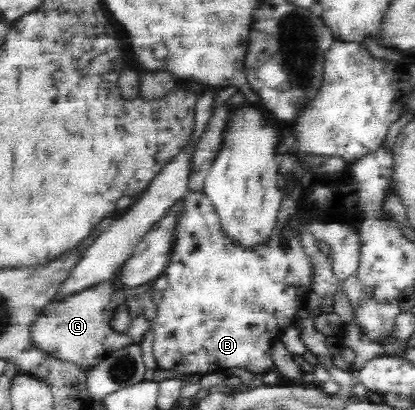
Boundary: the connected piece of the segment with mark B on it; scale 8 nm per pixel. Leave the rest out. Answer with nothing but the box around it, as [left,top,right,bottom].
[150,191,312,376]

